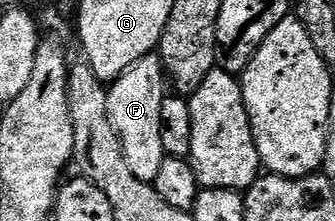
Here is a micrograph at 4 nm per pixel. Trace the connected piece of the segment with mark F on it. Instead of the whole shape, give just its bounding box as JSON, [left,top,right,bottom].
[107,56,165,183]

